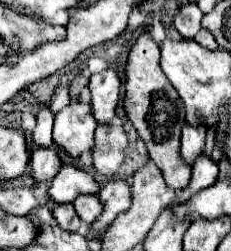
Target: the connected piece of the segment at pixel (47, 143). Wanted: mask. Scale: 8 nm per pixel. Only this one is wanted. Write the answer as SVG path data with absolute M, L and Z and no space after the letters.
M48 107L40 109L38 115L36 115L38 123L32 131L32 141L38 145L38 147L52 147L54 141L52 141L52 121L54 121L54 115L50 113Z

